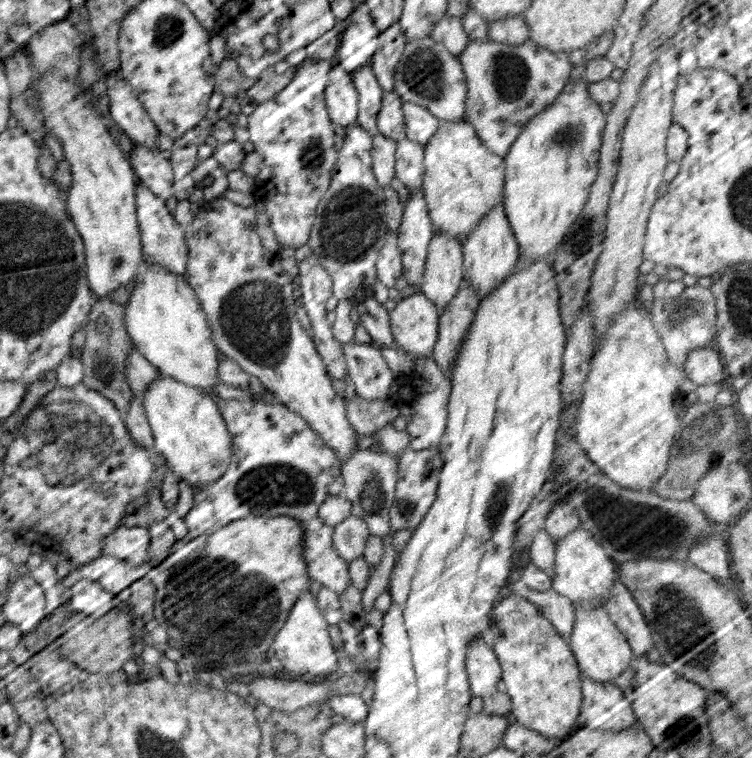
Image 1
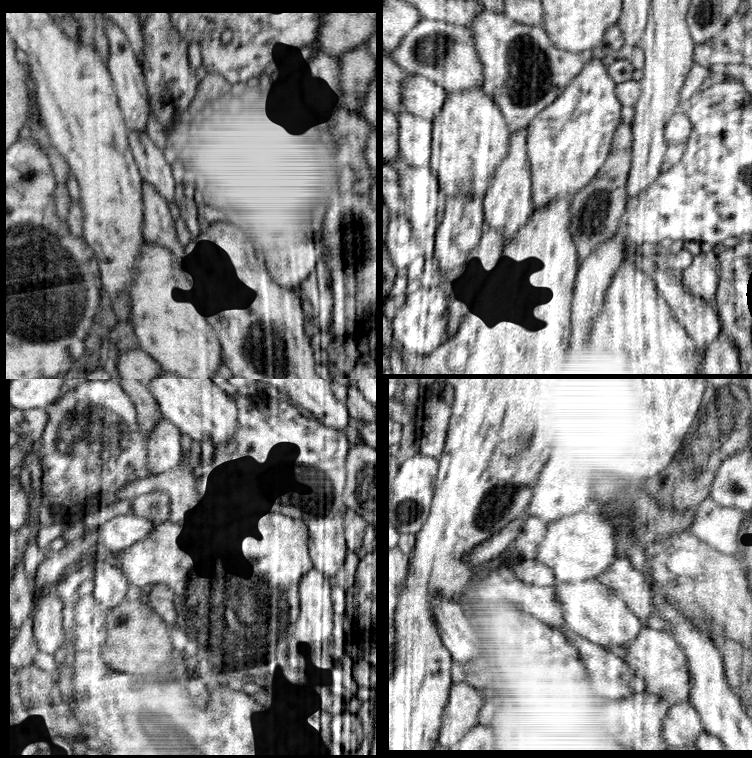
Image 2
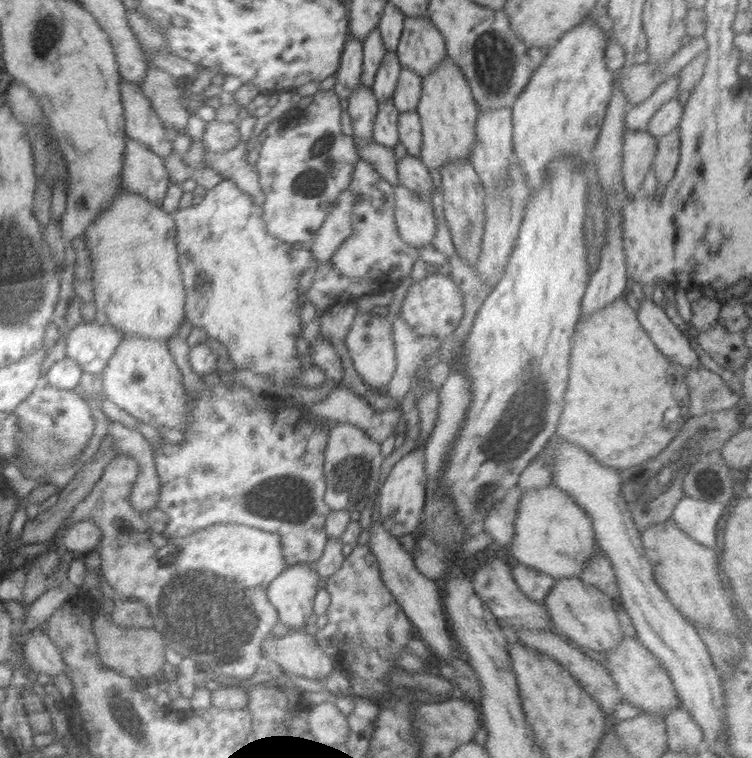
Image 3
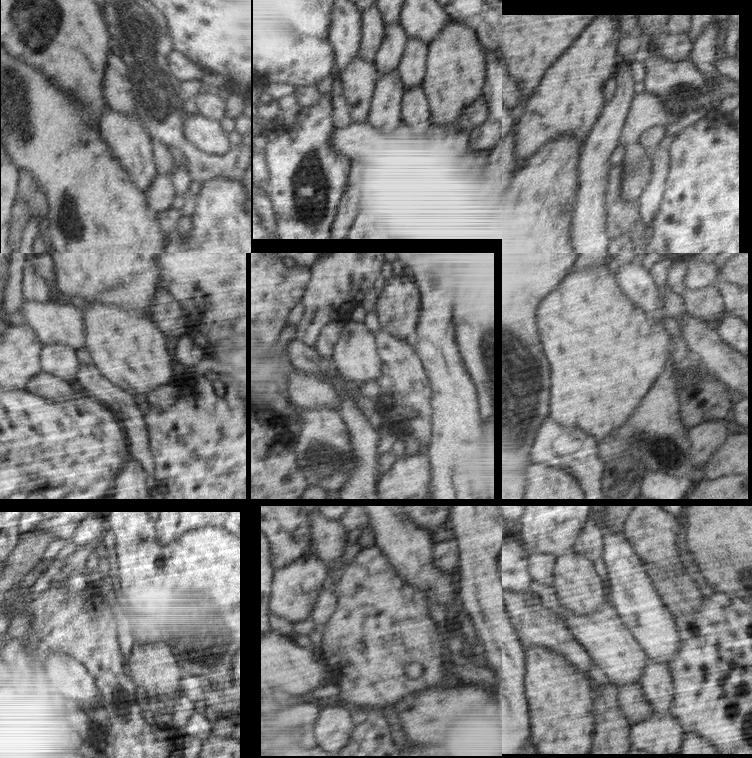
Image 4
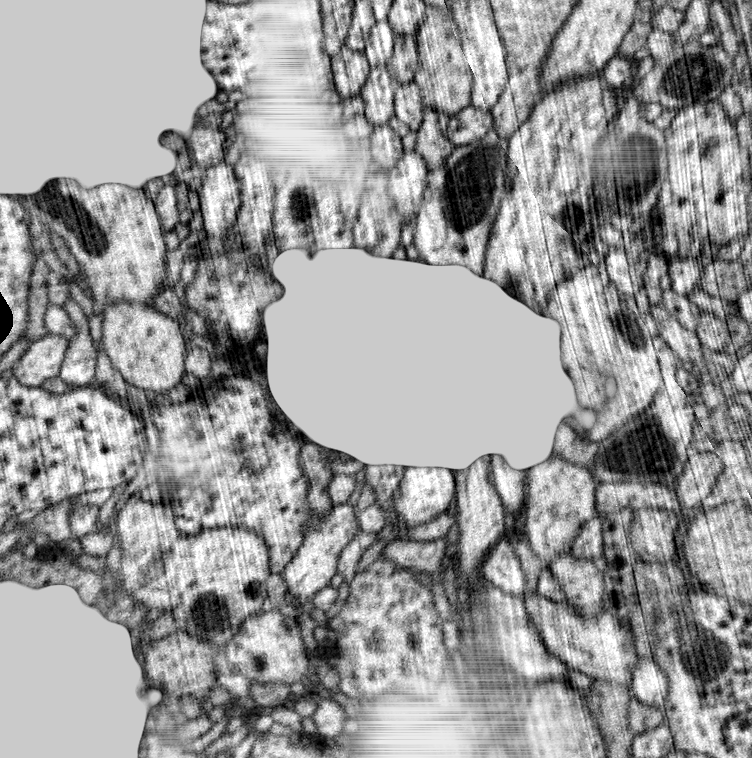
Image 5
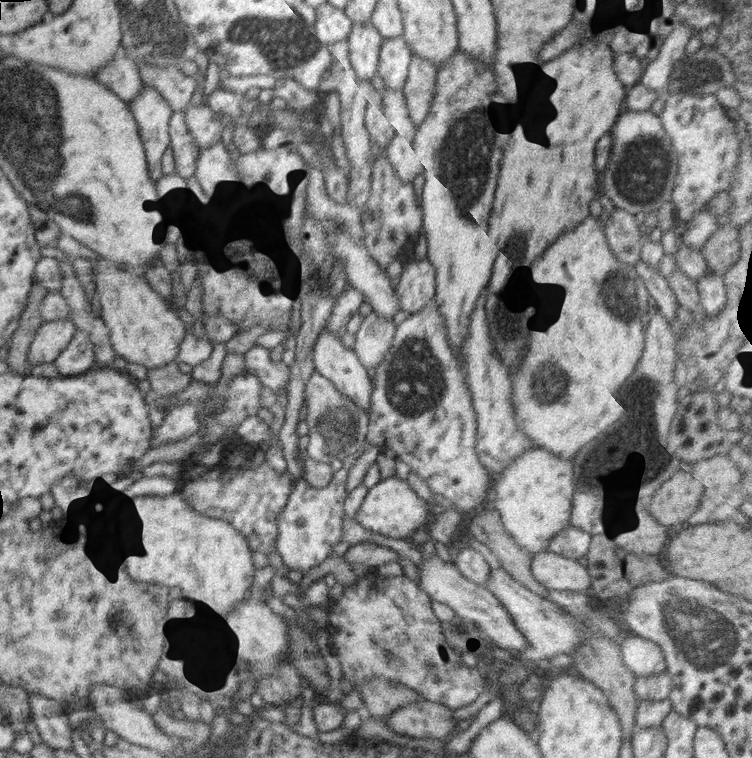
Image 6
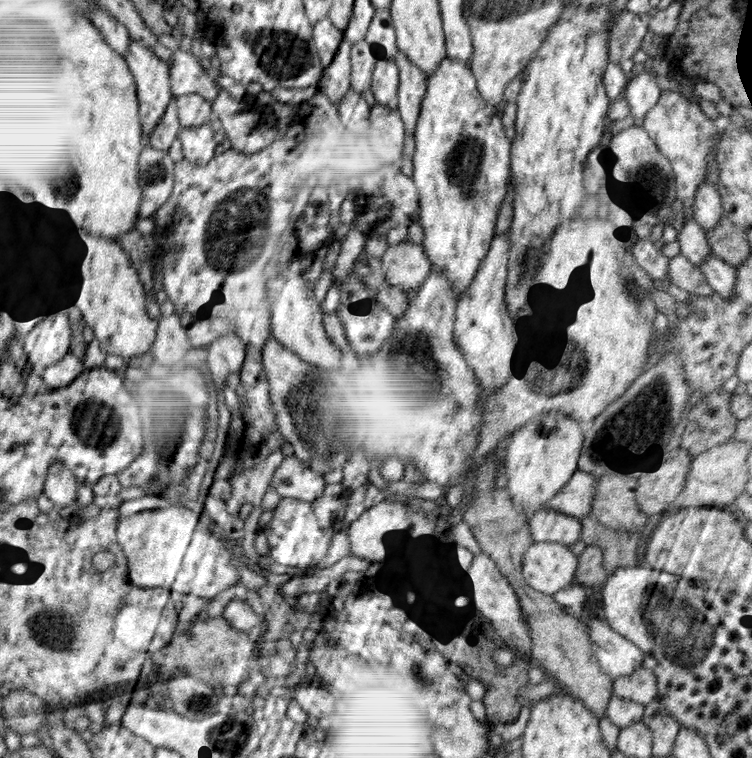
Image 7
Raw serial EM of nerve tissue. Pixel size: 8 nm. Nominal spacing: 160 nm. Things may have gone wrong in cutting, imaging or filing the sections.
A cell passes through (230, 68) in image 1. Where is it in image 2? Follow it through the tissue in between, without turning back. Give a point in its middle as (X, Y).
(213, 86)

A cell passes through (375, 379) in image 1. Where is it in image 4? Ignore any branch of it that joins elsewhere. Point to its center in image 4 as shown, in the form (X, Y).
(356, 356)

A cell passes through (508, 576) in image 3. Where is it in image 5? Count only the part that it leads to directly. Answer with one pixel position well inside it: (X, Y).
(500, 565)

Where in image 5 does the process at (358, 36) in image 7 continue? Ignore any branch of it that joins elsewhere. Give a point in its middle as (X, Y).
(379, 50)

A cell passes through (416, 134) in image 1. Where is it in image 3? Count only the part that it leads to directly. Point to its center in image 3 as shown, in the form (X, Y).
(409, 91)

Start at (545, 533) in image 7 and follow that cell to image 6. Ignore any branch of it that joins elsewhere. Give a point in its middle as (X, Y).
(572, 543)

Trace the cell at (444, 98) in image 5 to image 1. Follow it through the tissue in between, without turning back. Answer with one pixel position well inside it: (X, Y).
(463, 180)

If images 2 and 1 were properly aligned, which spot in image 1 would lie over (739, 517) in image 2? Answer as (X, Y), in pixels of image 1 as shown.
(712, 521)

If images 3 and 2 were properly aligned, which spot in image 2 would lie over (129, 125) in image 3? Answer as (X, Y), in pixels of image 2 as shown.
(136, 149)

